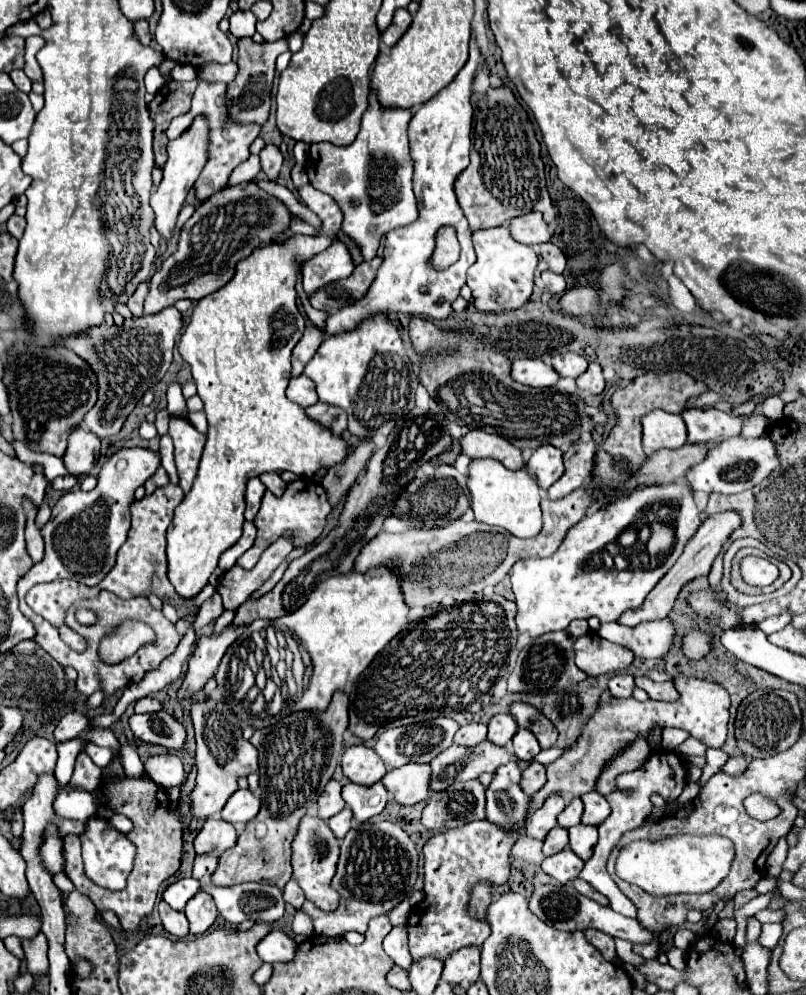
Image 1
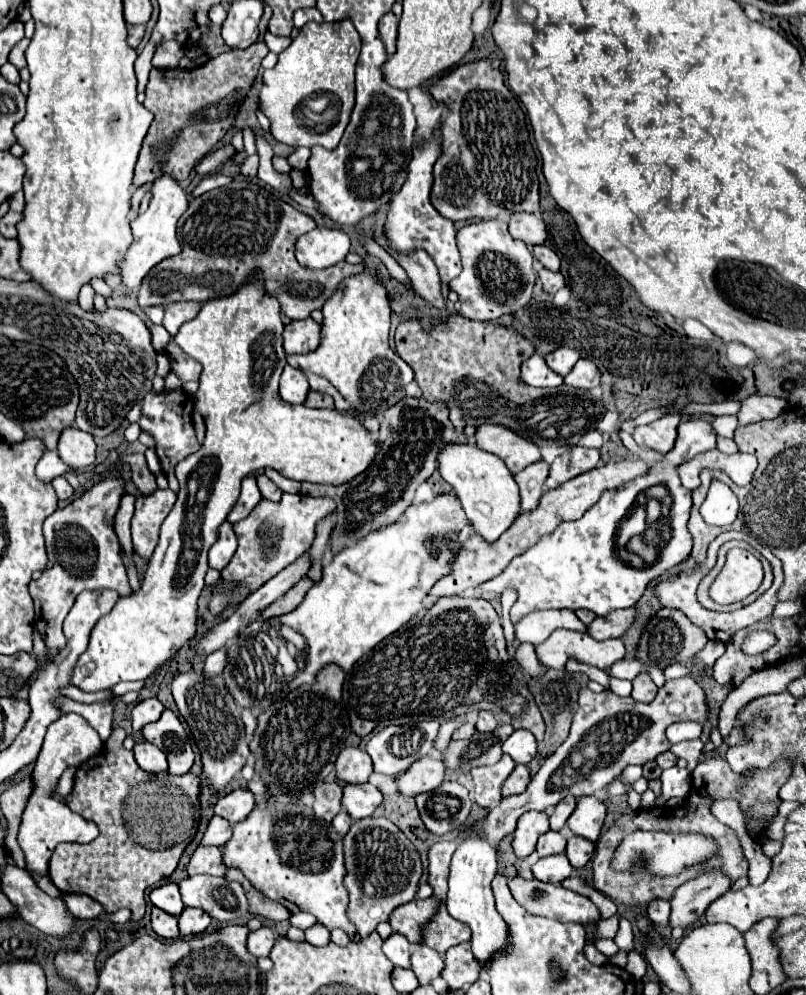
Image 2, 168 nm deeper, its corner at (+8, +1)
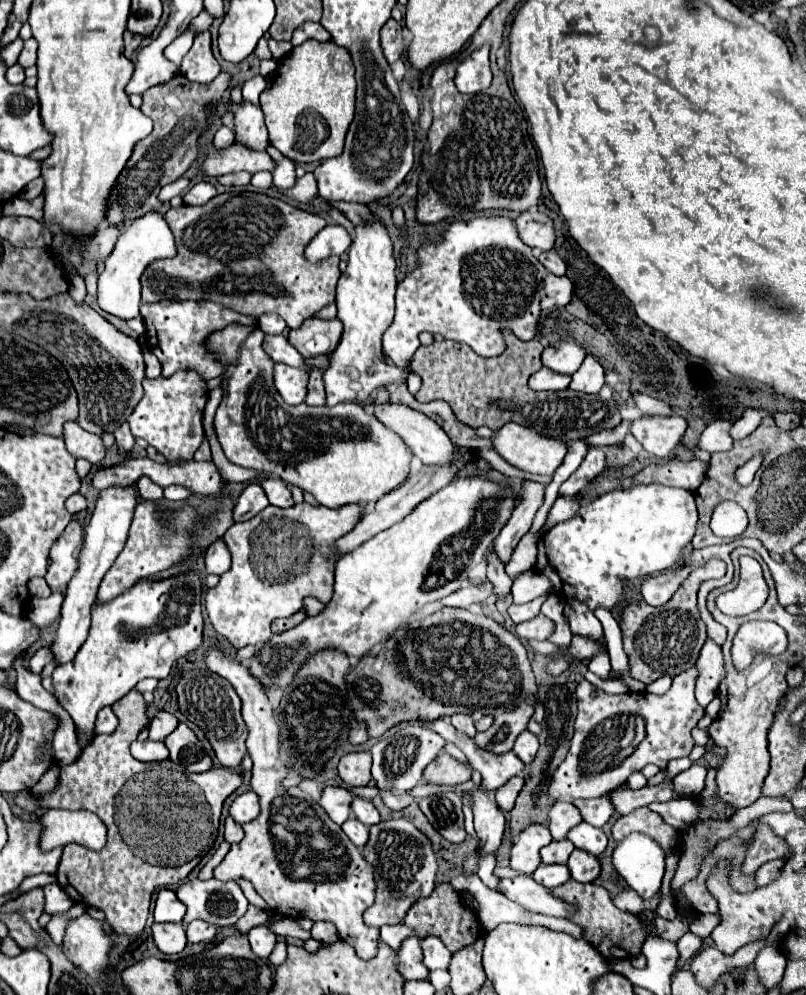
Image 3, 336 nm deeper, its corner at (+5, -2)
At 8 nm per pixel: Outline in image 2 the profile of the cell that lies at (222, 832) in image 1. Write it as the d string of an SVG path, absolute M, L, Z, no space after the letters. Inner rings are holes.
M212 817L204 835L202 835L202 841L200 845L216 845L216 847L224 847L232 837L232 827L226 819L222 817Z

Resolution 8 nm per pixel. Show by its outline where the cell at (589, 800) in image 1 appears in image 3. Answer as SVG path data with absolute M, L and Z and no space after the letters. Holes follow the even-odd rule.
M585 822L571 828L567 838L575 844L575 848L585 850L593 856L599 856L607 848L607 836L603 834L603 830L601 828L591 828Z

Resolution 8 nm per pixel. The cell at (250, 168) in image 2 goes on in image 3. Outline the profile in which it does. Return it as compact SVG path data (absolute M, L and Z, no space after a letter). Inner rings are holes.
M237 172L237 174L225 174L225 176L219 176L217 182L223 184L223 186L245 186L249 184L251 180L251 174L249 172Z

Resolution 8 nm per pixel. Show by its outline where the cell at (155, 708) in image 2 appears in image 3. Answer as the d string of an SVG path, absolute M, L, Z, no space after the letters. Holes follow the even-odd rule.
M157 712L157 716L149 724L149 740L165 740L175 728L179 720L169 712Z

